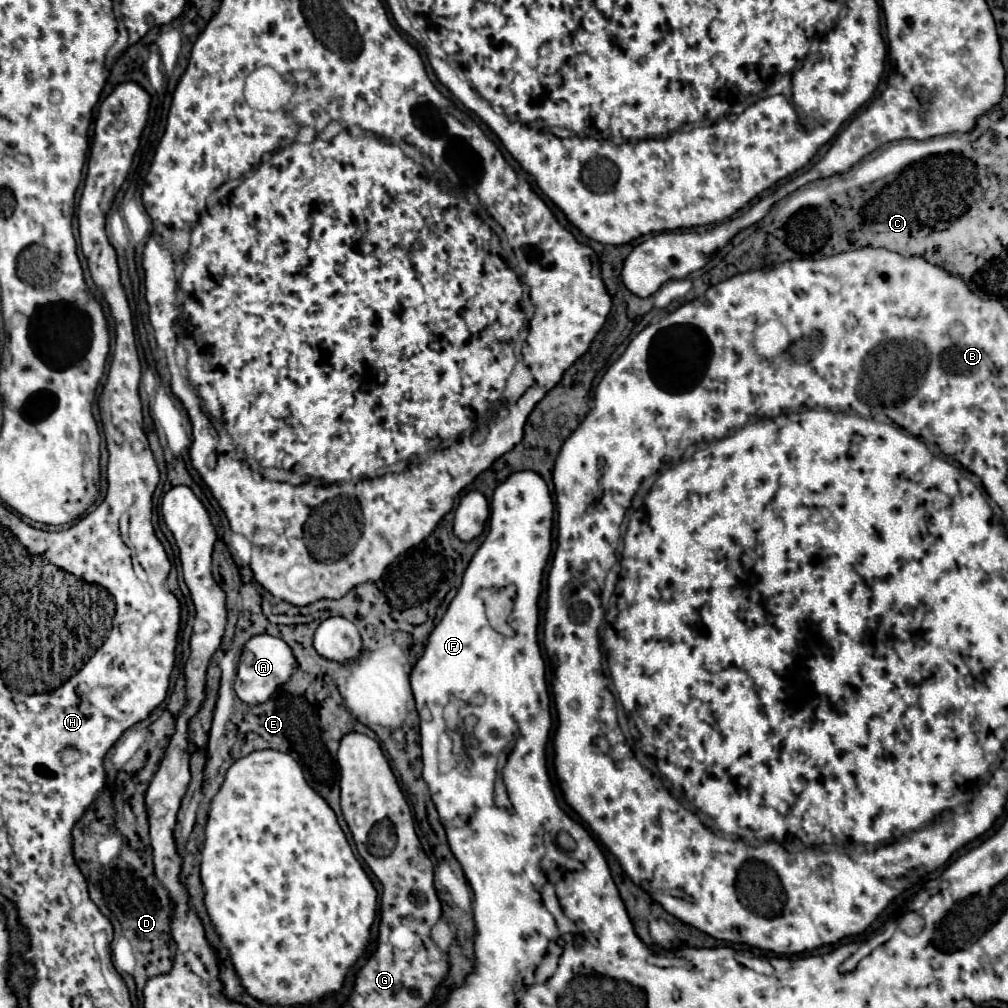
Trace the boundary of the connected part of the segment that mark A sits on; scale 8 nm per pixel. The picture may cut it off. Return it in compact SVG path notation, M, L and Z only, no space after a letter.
M266 633L254 635L242 647L238 673L236 673L236 681L234 681L234 691L244 703L256 705L260 701L266 701L272 695L272 689L276 689L276 685L282 685L284 681L288 681L288 677L292 675L292 669L296 669L296 659L292 655L290 647L282 639L266 635Z

